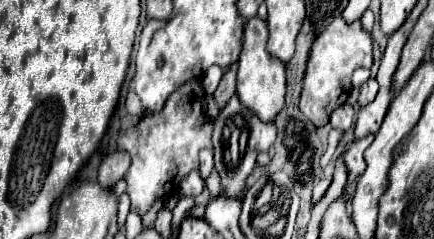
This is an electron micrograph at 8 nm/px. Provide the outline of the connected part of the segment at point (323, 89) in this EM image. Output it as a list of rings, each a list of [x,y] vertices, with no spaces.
[[[341,16],[335,18],[313,42],[311,54],[309,54],[309,64],[305,70],[305,80],[303,80],[303,92],[301,92],[301,112],[315,124],[315,126],[325,126],[329,122],[329,116],[335,108],[343,106],[351,94],[351,74],[357,68],[371,68],[373,56],[371,56],[373,40],[371,34],[363,30],[361,22],[351,22],[347,24]]]

